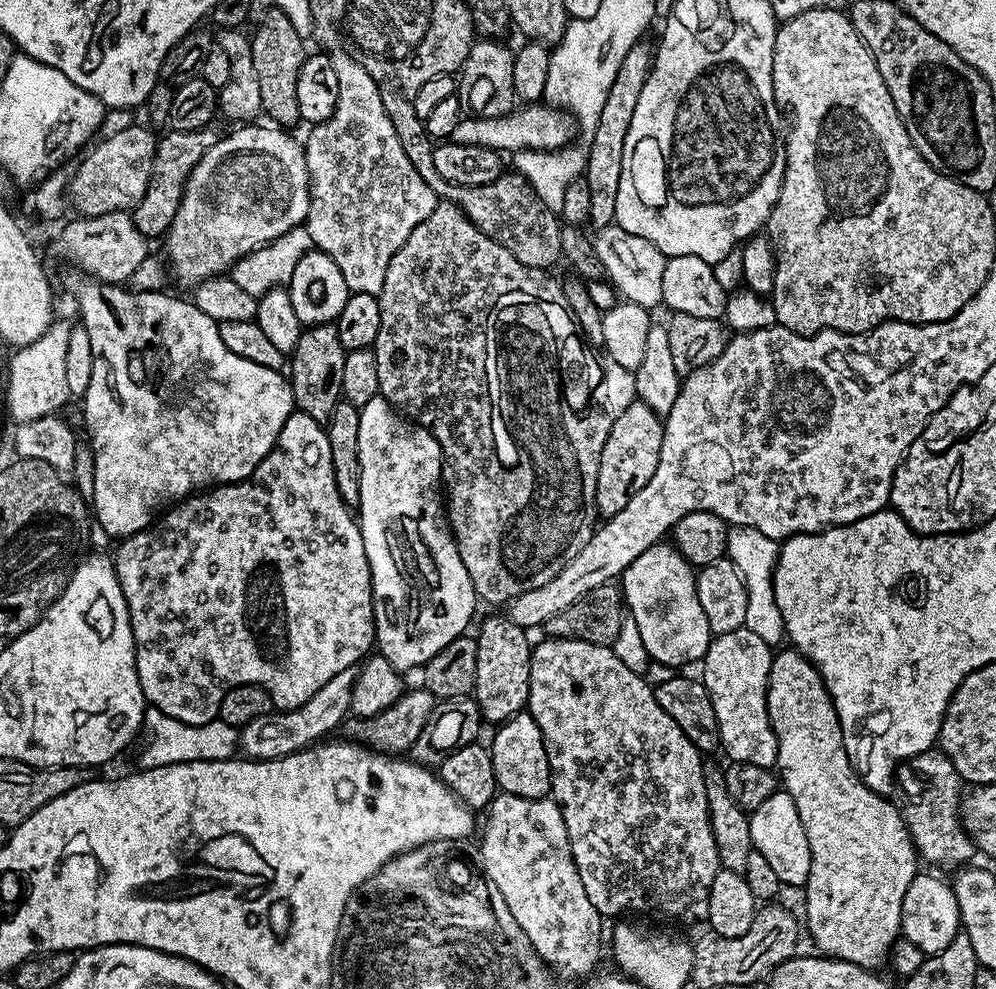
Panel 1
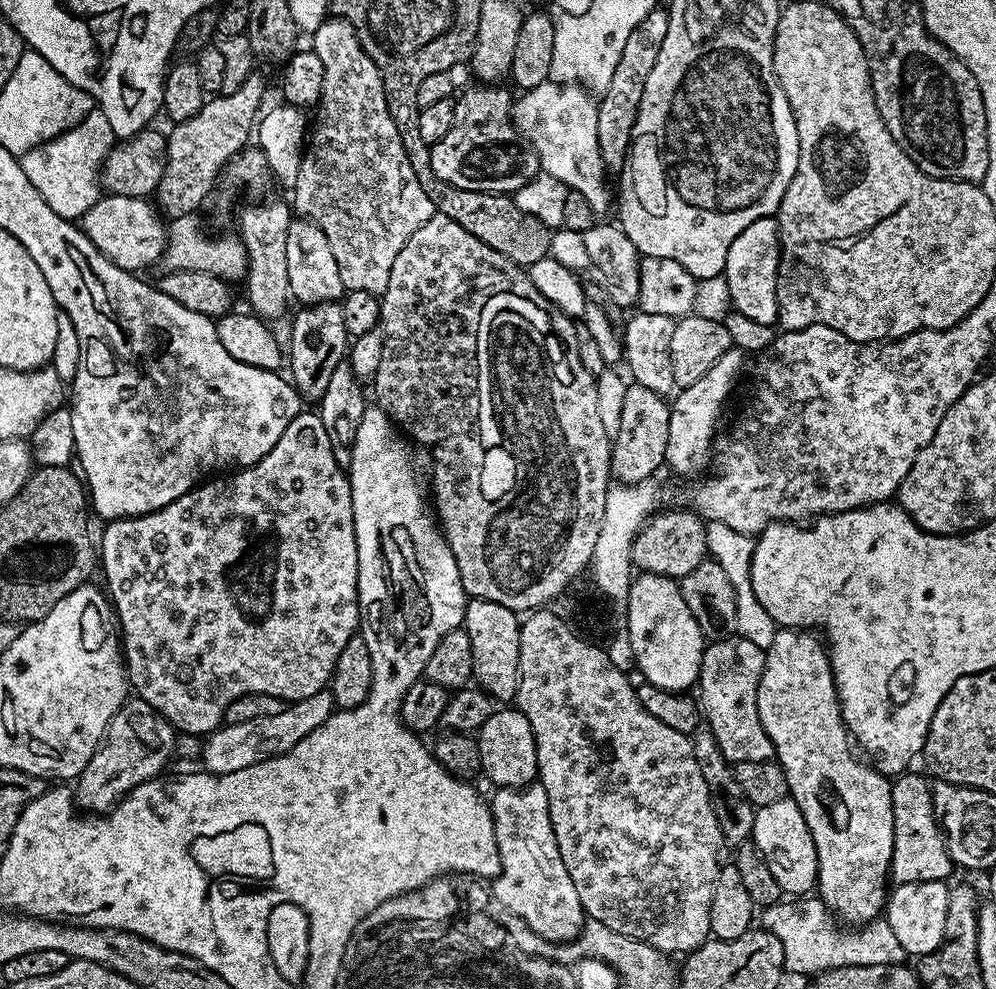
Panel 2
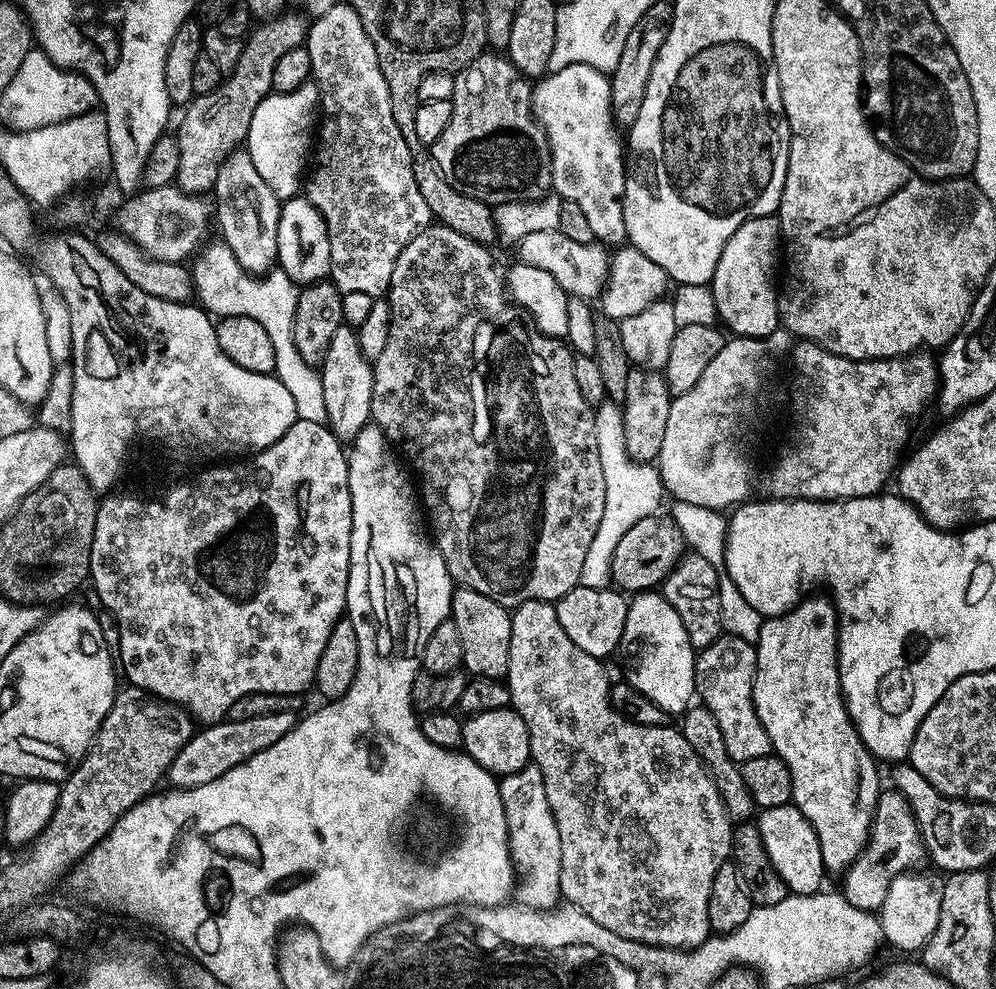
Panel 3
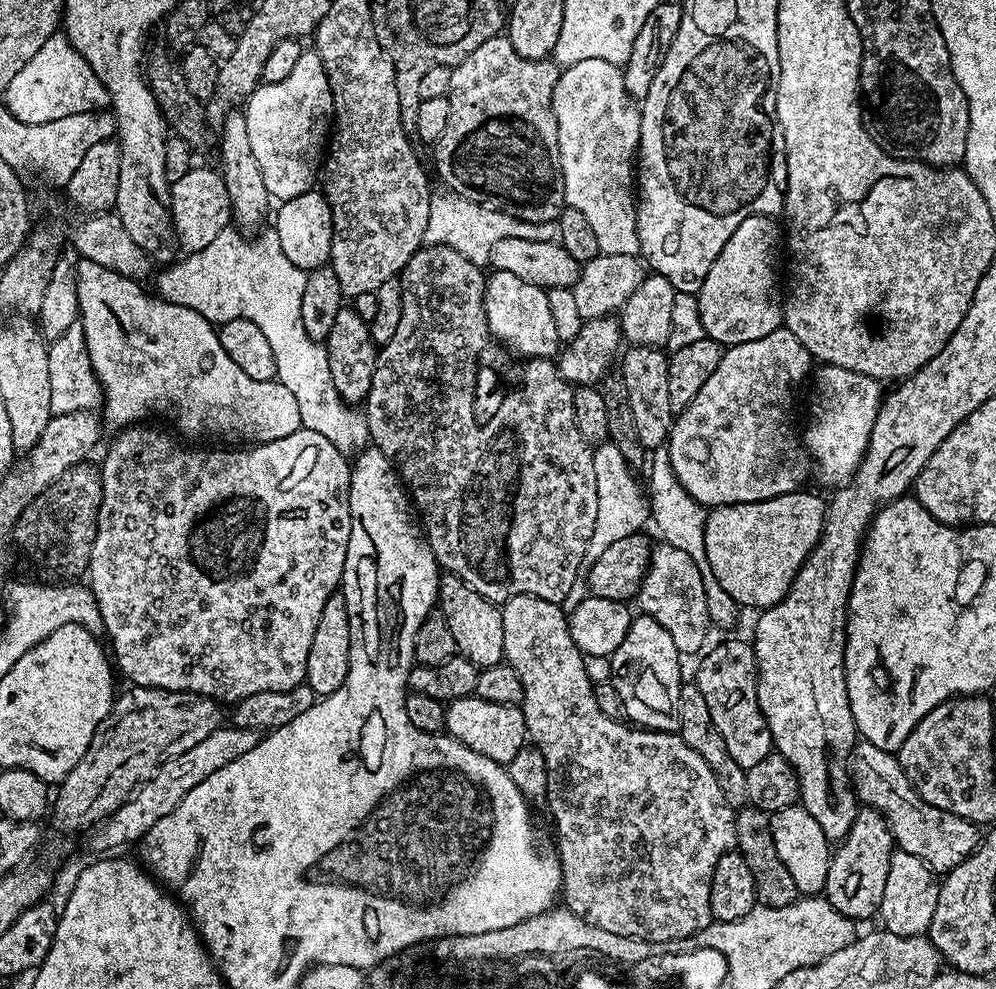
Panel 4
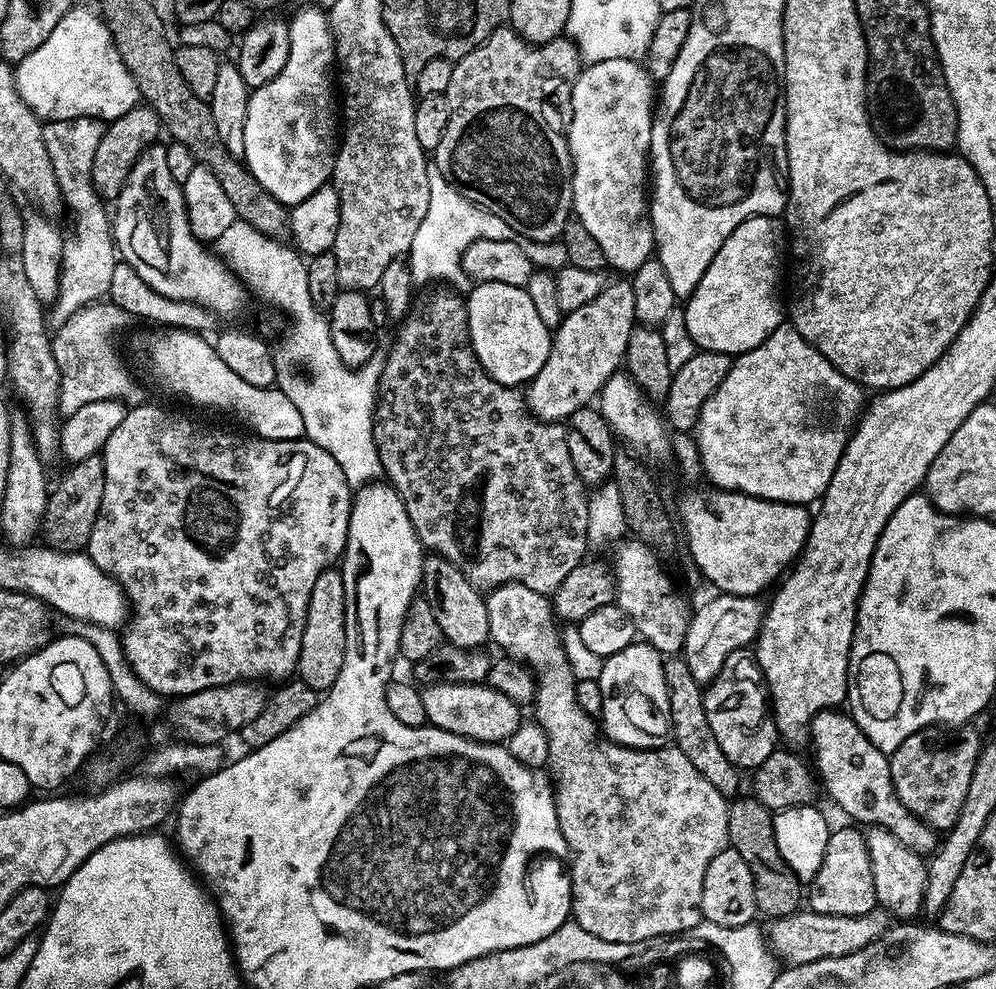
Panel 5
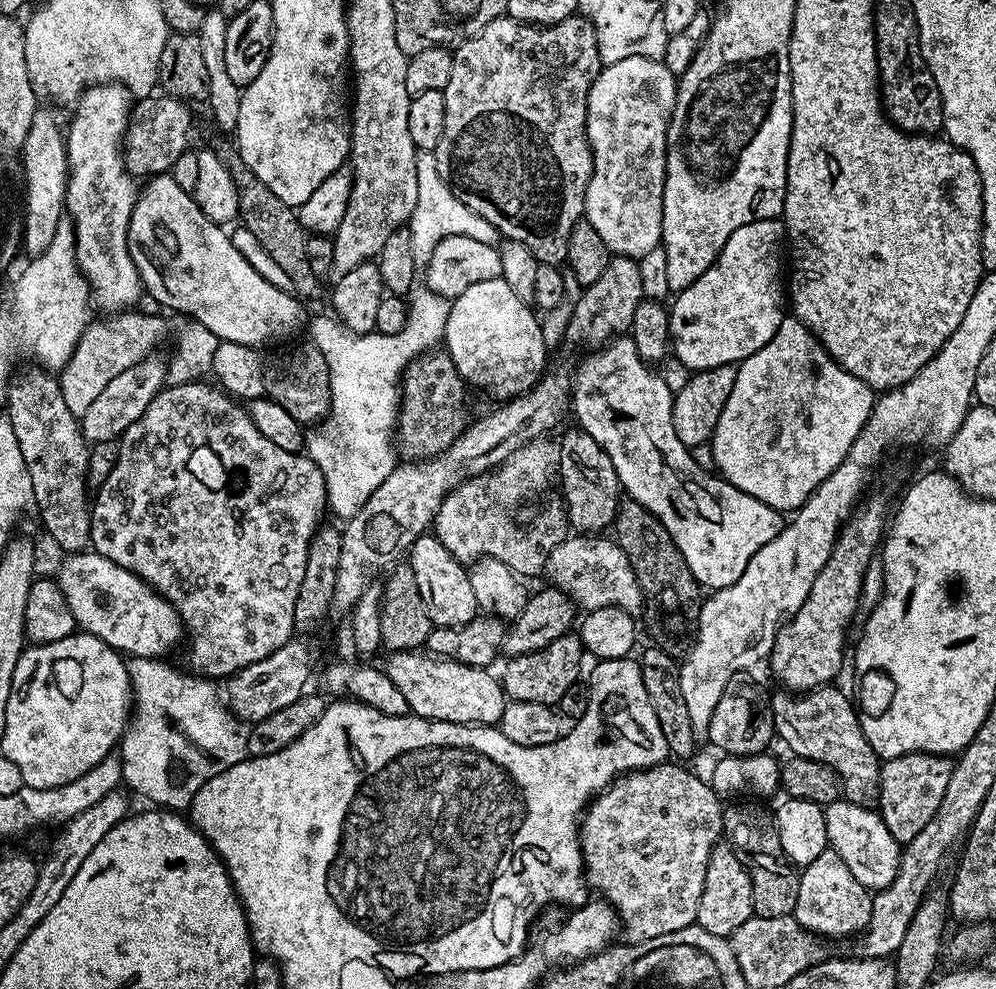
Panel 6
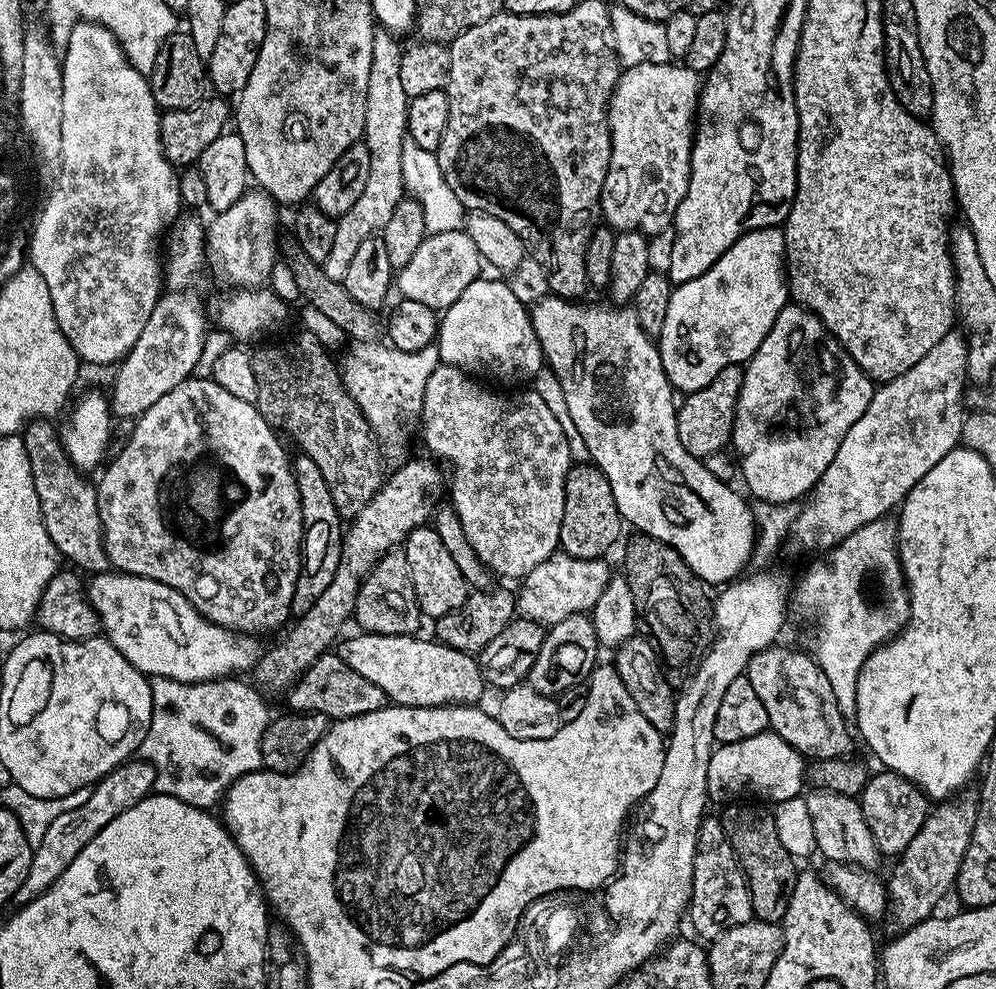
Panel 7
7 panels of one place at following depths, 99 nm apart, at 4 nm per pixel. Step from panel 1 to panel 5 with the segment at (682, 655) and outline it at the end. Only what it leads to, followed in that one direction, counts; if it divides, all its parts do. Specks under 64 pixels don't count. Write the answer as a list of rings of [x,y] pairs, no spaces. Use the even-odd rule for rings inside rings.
[[[634,642],[603,661],[599,678],[602,710],[598,720],[603,735],[613,744],[627,748],[665,747],[672,730],[672,715],[664,662],[665,657],[647,642]]]

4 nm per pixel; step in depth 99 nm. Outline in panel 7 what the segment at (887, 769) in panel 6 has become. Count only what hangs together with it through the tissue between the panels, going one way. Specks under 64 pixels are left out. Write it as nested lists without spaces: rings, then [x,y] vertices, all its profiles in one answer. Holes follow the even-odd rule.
[[[880,770],[877,776],[876,773],[869,775],[868,784],[860,792],[858,799],[866,818],[866,826],[870,826],[870,834],[874,834],[874,842],[884,858],[899,857],[906,846],[910,846],[914,834],[922,830],[922,822],[926,822],[930,811],[930,801],[917,784],[887,770]]]

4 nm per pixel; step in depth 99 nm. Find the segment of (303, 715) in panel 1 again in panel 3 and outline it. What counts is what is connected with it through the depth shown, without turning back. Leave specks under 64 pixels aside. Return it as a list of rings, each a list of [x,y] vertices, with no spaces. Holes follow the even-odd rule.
[[[275,712],[245,720],[225,718],[219,724],[201,727],[186,742],[186,746],[182,746],[182,750],[169,766],[166,773],[167,783],[170,782],[172,788],[206,786],[206,782],[214,782],[214,778],[222,778],[226,770],[234,770],[234,766],[246,762],[246,758],[254,758],[254,754],[274,746],[274,742],[278,742],[282,734],[286,734],[295,726],[297,719],[297,713],[294,712]]]

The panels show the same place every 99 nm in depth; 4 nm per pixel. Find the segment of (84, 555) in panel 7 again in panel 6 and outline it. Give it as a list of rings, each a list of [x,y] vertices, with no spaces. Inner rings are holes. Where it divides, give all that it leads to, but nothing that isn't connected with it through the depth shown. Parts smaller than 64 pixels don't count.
[[[31,366],[25,372],[17,371],[12,379],[8,382],[8,394],[6,397],[6,411],[10,418],[10,426],[14,426],[14,438],[18,438],[18,446],[22,450],[22,462],[26,462],[26,470],[30,474],[30,482],[32,483],[32,499],[34,508],[40,511],[40,520],[44,523],[44,528],[48,531],[48,536],[61,548],[61,553],[71,554],[74,552],[83,552],[89,547],[92,539],[92,517],[90,515],[90,489],[88,487],[88,450],[89,441],[85,440],[84,433],[80,430],[80,420],[77,416],[70,412],[66,406],[65,399],[60,389],[60,381],[51,371],[45,370],[40,366]]]

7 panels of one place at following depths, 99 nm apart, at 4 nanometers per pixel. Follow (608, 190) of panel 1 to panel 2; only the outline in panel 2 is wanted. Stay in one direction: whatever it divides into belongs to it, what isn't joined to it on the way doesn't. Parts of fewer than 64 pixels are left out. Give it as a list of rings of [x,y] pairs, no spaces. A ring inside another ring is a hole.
[[[657,6],[635,26],[626,39],[626,46],[619,55],[618,67],[610,78],[610,86],[599,97],[598,110],[598,150],[602,150],[602,162],[609,173],[623,173],[628,163],[628,151],[632,148],[634,122],[642,106],[642,90],[646,90],[646,78],[654,70],[654,61],[658,59],[658,50],[662,50],[662,41],[666,39],[666,30],[670,30],[668,8]]]

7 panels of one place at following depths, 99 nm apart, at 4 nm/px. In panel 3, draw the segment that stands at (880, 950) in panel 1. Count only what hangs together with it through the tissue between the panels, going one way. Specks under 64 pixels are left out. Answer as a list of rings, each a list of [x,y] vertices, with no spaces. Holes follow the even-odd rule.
[[[809,594],[805,596],[789,612],[783,612],[780,616],[769,616],[765,619],[758,642],[754,646],[756,649],[756,673],[754,674],[754,682],[752,683],[752,697],[754,698],[754,706],[756,707],[758,718],[762,722],[762,726],[772,743],[772,752],[782,757],[790,770],[792,803],[795,804],[799,812],[810,822],[810,826],[818,838],[818,846],[822,850],[822,862],[825,869],[829,873],[837,872],[837,874],[843,874],[847,872],[848,866],[854,862],[854,858],[858,858],[861,850],[868,847],[868,831],[872,825],[872,815],[880,797],[882,785],[880,785],[880,776],[876,773],[876,767],[878,767],[877,761],[862,742],[862,738],[858,734],[856,727],[852,725],[852,720],[848,717],[848,706],[844,702],[844,692],[840,689],[840,667],[836,661],[836,638],[838,635],[836,605],[832,603],[827,595],[816,595]]]

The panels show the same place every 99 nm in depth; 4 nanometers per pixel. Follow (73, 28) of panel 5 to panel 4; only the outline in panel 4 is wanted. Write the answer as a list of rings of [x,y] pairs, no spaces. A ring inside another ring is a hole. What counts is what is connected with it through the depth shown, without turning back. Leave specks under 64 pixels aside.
[[[63,34],[51,36],[42,50],[38,50],[22,70],[18,70],[10,86],[2,89],[2,101],[14,118],[26,124],[53,122],[54,119],[88,111],[99,112],[110,104],[106,86],[98,74],[94,74],[86,58],[74,50]]]

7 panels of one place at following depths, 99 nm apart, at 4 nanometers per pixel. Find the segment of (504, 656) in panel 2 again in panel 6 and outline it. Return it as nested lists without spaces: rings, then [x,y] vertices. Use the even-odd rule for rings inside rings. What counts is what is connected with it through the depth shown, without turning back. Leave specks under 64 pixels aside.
[[[436,535],[419,536],[407,553],[406,563],[414,570],[414,578],[418,581],[418,594],[422,594],[422,602],[426,602],[426,610],[430,614],[433,626],[438,628],[462,626],[478,614],[468,568],[456,561],[454,554],[450,554],[450,550],[446,550],[446,546],[438,542]]]

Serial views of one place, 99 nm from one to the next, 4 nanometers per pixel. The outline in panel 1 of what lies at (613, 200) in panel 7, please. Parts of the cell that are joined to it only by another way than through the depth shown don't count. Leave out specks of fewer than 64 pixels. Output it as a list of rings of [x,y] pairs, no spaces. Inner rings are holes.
[[[532,102],[527,106],[517,107],[508,115],[498,118],[465,115],[458,122],[458,127],[455,128],[450,140],[454,144],[482,146],[497,150],[537,148],[539,152],[555,152],[573,143],[572,132],[574,133],[574,121],[567,112],[544,102]]]

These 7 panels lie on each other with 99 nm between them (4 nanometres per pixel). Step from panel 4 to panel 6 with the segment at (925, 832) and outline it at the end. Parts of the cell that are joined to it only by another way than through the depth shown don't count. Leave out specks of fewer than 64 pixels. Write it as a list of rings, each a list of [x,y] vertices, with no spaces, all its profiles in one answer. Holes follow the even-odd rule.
[[[821,686],[807,694],[779,690],[770,696],[772,726],[777,737],[784,739],[794,756],[805,756],[830,766],[840,775],[843,799],[863,808],[872,808],[880,798],[881,759],[870,746],[860,725],[853,701],[836,686]]]

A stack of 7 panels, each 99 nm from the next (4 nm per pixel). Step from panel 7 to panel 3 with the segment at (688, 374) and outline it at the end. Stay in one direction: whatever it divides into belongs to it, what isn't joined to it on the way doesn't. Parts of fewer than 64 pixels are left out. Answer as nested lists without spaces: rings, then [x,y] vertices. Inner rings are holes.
[[[775,215],[750,218],[742,222],[734,234],[730,234],[730,242],[726,242],[722,258],[718,258],[710,287],[719,323],[733,337],[763,338],[781,327],[778,276],[776,280],[776,263],[779,260],[781,263],[782,233]]]

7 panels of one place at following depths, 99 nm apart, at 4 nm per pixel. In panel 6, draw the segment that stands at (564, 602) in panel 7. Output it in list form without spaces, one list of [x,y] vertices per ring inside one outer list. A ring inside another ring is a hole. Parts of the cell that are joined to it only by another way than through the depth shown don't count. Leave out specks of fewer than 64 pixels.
[[[592,534],[569,535],[563,543],[554,546],[548,556],[546,576],[585,613],[599,608],[621,608],[632,617],[639,617],[644,606],[644,595],[626,554],[616,545],[615,539],[598,539],[602,538]]]

